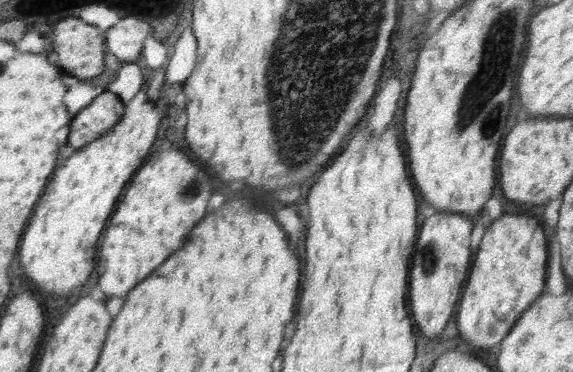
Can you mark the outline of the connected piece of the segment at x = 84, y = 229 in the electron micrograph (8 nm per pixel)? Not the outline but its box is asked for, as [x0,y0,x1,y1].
[19,84,164,297]

